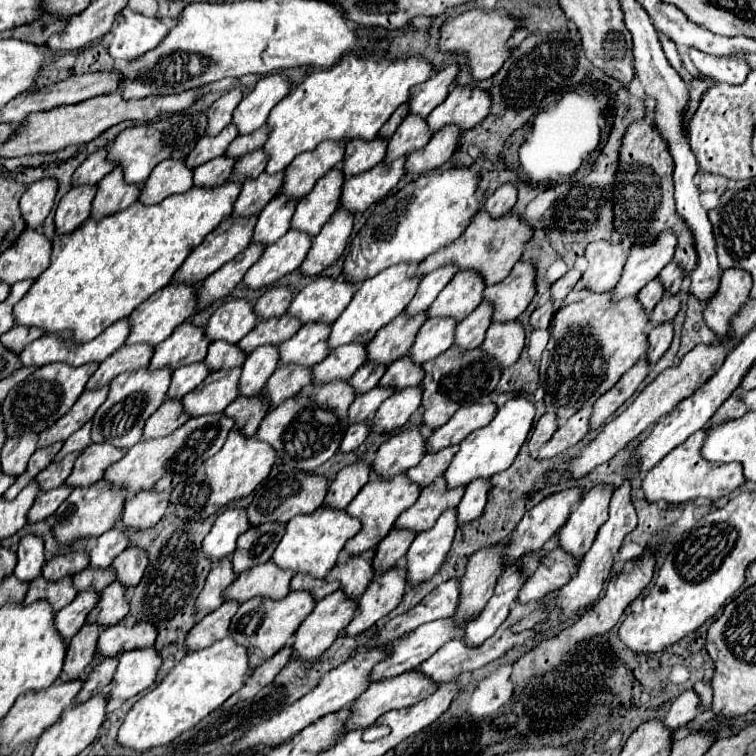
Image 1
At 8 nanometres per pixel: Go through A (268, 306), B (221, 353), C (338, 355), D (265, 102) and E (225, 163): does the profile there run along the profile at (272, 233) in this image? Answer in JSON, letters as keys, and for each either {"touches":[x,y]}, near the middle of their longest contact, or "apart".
{"A":"apart","B":"apart","C":"apart","D":"apart","E":"apart"}

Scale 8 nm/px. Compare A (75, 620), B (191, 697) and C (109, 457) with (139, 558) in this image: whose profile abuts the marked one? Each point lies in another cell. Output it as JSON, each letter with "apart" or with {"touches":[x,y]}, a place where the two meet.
{"A":"apart","B":"apart","C":"apart"}

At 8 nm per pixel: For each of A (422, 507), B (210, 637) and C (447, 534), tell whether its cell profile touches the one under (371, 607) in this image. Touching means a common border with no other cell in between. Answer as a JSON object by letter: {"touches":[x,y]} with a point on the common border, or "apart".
{"A":"apart","B":"apart","C":{"touches":[404,575]}}

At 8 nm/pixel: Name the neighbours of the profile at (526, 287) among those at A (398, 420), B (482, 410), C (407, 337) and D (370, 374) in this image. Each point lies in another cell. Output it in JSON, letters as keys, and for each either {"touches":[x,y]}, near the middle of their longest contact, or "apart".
{"A":"apart","B":"apart","C":"apart","D":"apart"}

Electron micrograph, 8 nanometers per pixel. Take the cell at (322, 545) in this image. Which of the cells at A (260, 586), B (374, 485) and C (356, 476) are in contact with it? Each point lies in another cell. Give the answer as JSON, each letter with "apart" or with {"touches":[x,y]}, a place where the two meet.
{"A":{"touches":[281,568]},"B":{"touches":[355,534]},"C":{"touches":[333,508]}}

